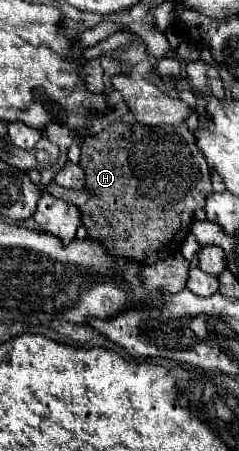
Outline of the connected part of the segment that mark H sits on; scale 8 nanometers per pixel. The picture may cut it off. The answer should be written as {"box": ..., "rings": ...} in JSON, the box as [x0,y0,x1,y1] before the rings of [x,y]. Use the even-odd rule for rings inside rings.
{"box":[47,122,213,264],"rings":[[[111,122],[103,130],[89,132],[81,144],[81,168],[85,170],[83,190],[65,190],[57,182],[51,182],[47,188],[55,198],[63,198],[75,204],[81,212],[81,222],[87,228],[91,238],[107,238],[107,248],[115,256],[129,260],[155,264],[167,256],[181,252],[181,244],[193,222],[193,214],[199,208],[205,208],[205,198],[213,192],[211,172],[205,162],[203,152],[195,144],[193,132],[185,124],[177,126],[143,126],[139,122]]]}

